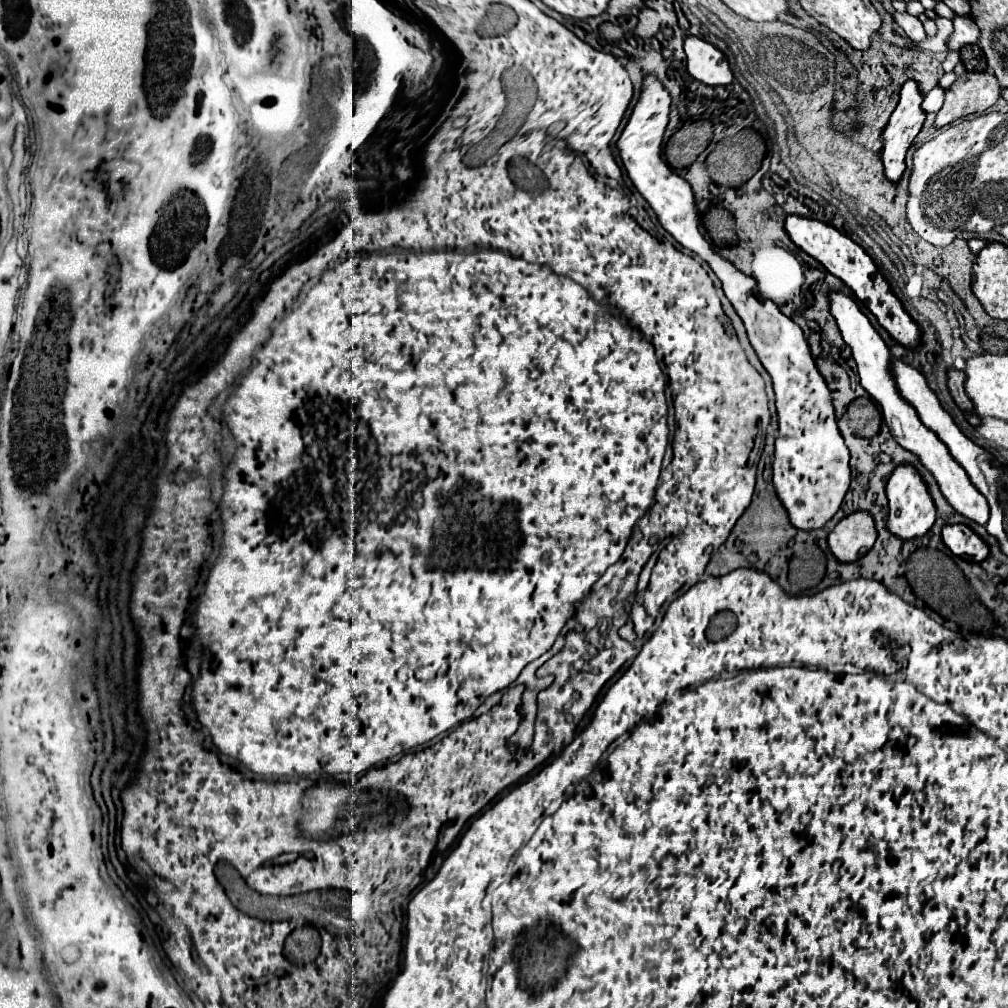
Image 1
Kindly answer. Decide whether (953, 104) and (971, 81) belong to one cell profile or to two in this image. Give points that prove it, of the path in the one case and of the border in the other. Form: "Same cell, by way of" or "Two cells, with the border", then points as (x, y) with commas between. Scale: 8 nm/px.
Same cell, by way of (962, 93)

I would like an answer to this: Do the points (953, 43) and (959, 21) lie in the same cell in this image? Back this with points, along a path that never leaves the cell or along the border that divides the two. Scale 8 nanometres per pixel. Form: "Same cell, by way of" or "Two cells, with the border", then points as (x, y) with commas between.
Same cell, by way of (955, 38)

